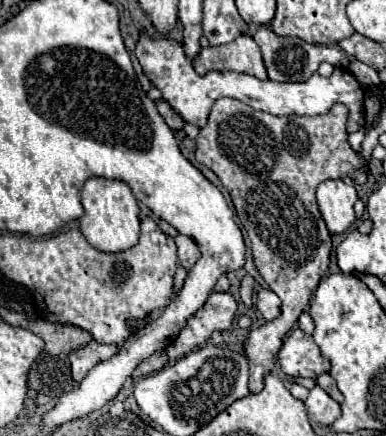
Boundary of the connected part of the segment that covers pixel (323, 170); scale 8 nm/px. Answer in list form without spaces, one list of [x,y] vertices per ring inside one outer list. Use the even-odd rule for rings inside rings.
[[[219,99],[219,101],[215,101],[215,105],[213,105],[213,109],[211,109],[211,115],[209,115],[207,125],[199,131],[199,135],[197,135],[197,139],[195,139],[195,143],[197,143],[197,149],[195,149],[197,161],[199,161],[201,165],[209,167],[209,169],[219,177],[219,181],[223,183],[223,187],[229,189],[229,195],[231,195],[231,201],[233,201],[233,205],[235,205],[237,217],[239,217],[241,225],[245,227],[245,231],[247,231],[247,235],[249,235],[249,239],[251,239],[251,249],[253,249],[253,259],[255,259],[257,271],[261,273],[261,277],[265,279],[265,283],[271,287],[271,291],[275,291],[275,293],[279,295],[279,299],[283,299],[281,315],[279,315],[277,319],[273,319],[273,321],[269,321],[269,323],[257,327],[257,329],[251,329],[249,339],[247,339],[247,343],[245,343],[245,355],[249,357],[249,365],[251,365],[251,375],[249,375],[249,389],[251,389],[251,393],[259,393],[259,391],[263,389],[265,375],[267,375],[267,373],[275,367],[275,363],[277,363],[277,355],[279,355],[279,349],[281,349],[281,345],[283,345],[285,333],[291,331],[291,327],[297,323],[299,315],[301,315],[301,313],[305,311],[305,307],[309,305],[309,297],[311,297],[311,293],[315,291],[315,287],[317,287],[321,275],[327,271],[327,265],[329,265],[329,257],[331,257],[331,233],[327,231],[325,221],[323,221],[323,217],[321,217],[321,211],[319,211],[319,207],[317,207],[315,187],[317,187],[321,181],[327,181],[327,179],[345,179],[345,177],[351,179],[351,181],[357,183],[357,185],[367,183],[367,175],[369,175],[369,169],[367,169],[367,167],[369,167],[369,163],[363,159],[361,153],[357,153],[357,151],[349,145],[349,141],[347,141],[347,137],[349,137],[349,133],[347,133],[347,119],[349,119],[349,107],[343,105],[343,103],[335,103],[335,105],[331,107],[331,111],[325,113],[325,115],[315,115],[315,117],[299,117],[299,115],[275,117],[275,115],[271,115],[271,113],[255,111],[253,107],[249,107],[249,105],[245,105],[245,103],[237,101],[237,99]]]

